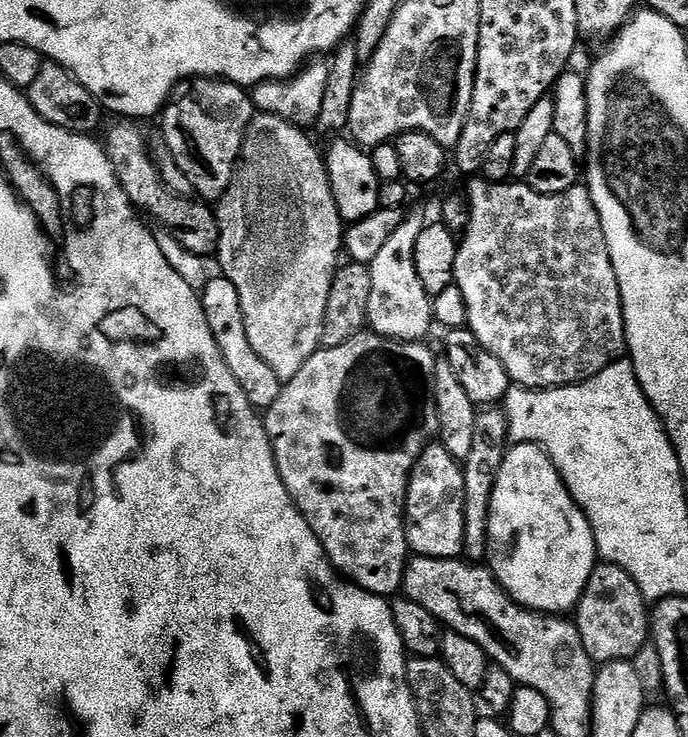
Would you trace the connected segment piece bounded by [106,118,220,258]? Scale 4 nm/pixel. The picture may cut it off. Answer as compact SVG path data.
M120 118L115 122L117 124L108 132L106 151L128 201L141 213L149 212L158 220L156 222L159 225L171 229L172 235L186 250L203 258L211 257L217 251L220 236L215 211L211 207L208 209L206 205L199 204L204 203L199 199L187 200L184 196L175 196L164 185L164 180L160 177L160 168L152 161L152 152L148 149L148 136L136 125L139 123L135 119Z

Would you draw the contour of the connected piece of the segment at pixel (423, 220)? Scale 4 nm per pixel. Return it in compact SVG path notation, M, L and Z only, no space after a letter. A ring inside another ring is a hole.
M438 199L428 200L424 208L412 212L403 217L400 225L386 238L382 250L376 252L370 265L370 300L376 300L376 296L384 296L384 300L400 300L404 304L404 296L408 296L408 312L412 312L412 320L408 324L416 324L416 332L427 337L434 328L434 300L429 296L426 286L422 286L422 278L418 278L418 266L415 262L416 247L418 246L418 234L427 228L429 224L439 224L442 220L442 204Z

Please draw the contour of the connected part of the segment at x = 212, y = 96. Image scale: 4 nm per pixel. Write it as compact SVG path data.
M193 78L177 84L162 109L164 144L181 174L201 192L201 197L219 198L231 187L242 138L248 132L253 115L252 97L239 84L223 78Z

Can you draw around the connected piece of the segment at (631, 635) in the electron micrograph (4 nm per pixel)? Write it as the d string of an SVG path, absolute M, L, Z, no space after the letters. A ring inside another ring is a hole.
M597 563L590 582L584 587L584 593L580 596L580 603L574 609L574 623L576 629L580 631L582 646L586 646L586 654L600 666L609 664L611 660L631 661L638 654L640 647L650 640L649 605L640 588L617 564Z

